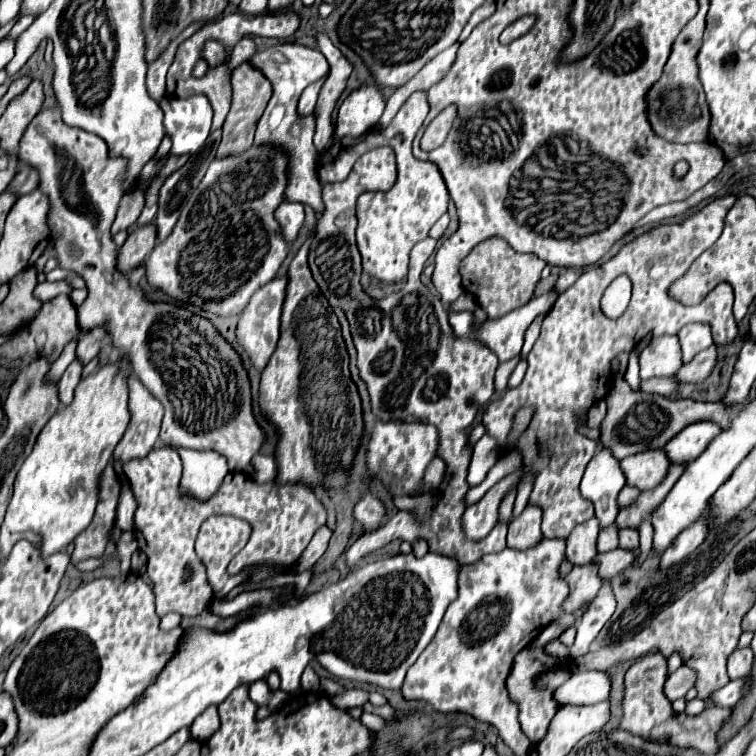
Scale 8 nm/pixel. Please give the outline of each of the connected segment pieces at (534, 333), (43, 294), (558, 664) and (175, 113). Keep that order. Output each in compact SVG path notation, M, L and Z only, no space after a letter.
M540 315L538 316L528 327L526 333L525 333L525 339L524 344L520 353L521 359L525 359L527 355L529 354L529 351L531 351L535 341L539 337L540 334L540 328L543 322L544 316Z
M59 281L59 283L39 283L37 289L35 289L35 297L41 299L41 301L49 301L61 293L71 293L71 287L65 283L65 281Z
M525 647L513 661L513 669L507 677L507 691L513 703L519 705L519 723L523 733L529 737L533 745L537 745L545 735L547 727L559 709L559 703L553 699L553 689L539 687L537 679L549 671L569 671L569 659L559 659L545 653L545 647Z
M191 95L187 99L163 97L159 105L165 113L165 131L173 139L175 155L197 153L211 131L213 109L207 95Z

